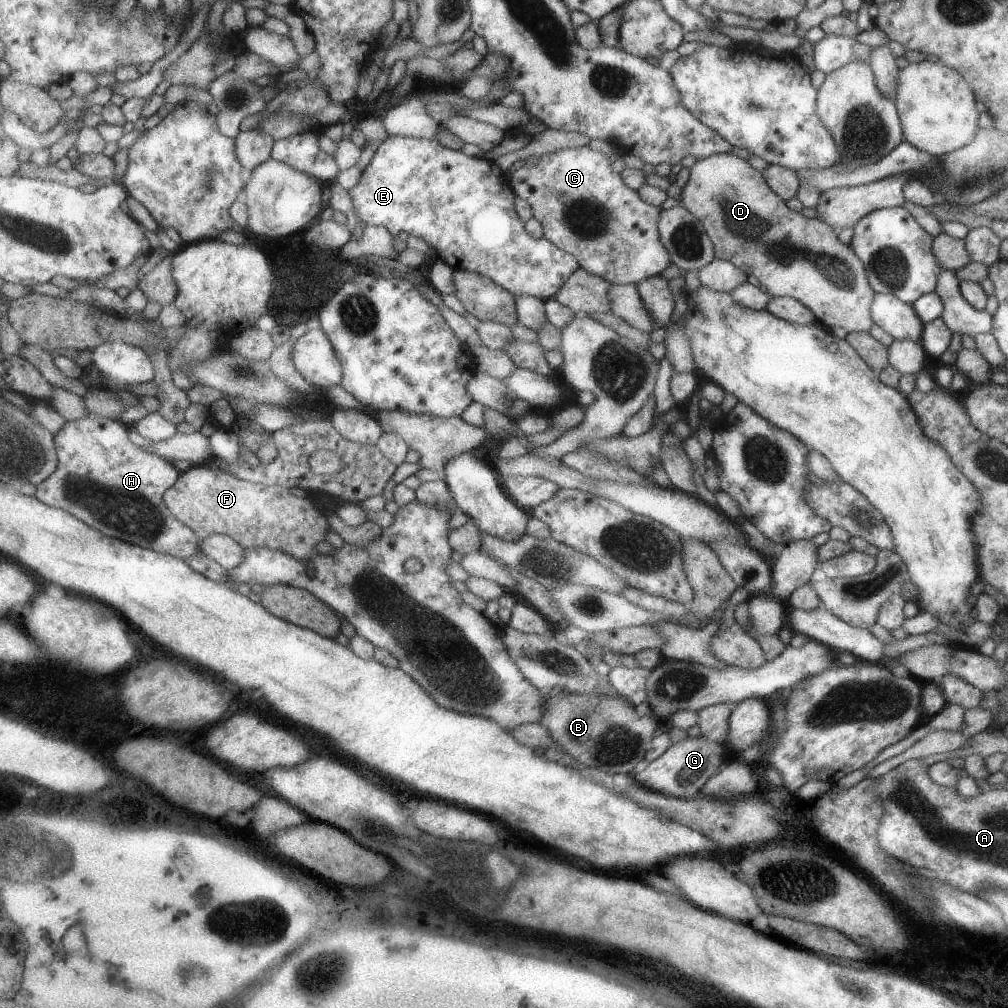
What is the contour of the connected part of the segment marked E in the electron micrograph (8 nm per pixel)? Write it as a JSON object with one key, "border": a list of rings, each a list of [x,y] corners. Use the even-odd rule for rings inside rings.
{"border":[[[390,135],[383,144],[380,144],[380,147],[376,150],[371,162],[362,172],[359,182],[349,192],[353,198],[358,219],[363,225],[371,224],[385,226],[393,236],[397,236],[397,233],[401,231],[407,232],[407,234],[412,235],[413,237],[419,237],[432,246],[437,252],[438,257],[453,270],[468,269],[469,271],[481,274],[486,278],[491,278],[496,284],[503,286],[503,288],[509,290],[509,292],[516,296],[529,294],[530,296],[535,296],[536,298],[545,300],[546,302],[550,299],[556,298],[559,295],[561,288],[565,285],[565,282],[567,282],[567,280],[569,280],[569,278],[571,278],[580,267],[577,265],[577,258],[573,254],[565,252],[564,249],[553,244],[551,240],[548,240],[546,237],[535,239],[533,236],[529,235],[529,232],[526,229],[526,222],[521,220],[521,216],[519,216],[519,213],[517,213],[516,210],[515,198],[517,198],[517,195],[510,184],[510,180],[495,162],[487,160],[485,157],[475,158],[473,156],[467,156],[465,152],[449,150],[449,148],[445,148],[445,146],[443,146],[441,142],[437,142],[437,140],[407,137],[403,135]]]}

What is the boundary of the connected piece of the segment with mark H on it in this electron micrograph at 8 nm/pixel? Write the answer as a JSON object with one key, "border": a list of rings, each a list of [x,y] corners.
{"border":[[[95,414],[87,419],[66,421],[56,434],[60,466],[53,476],[37,485],[37,496],[41,502],[71,512],[73,516],[81,518],[95,530],[105,532],[107,536],[115,536],[145,548],[172,554],[185,561],[197,552],[200,536],[189,528],[188,524],[181,522],[164,501],[165,494],[180,479],[183,472],[173,466],[171,461],[133,444],[129,440],[130,429],[129,425],[118,419],[112,420]]]}

